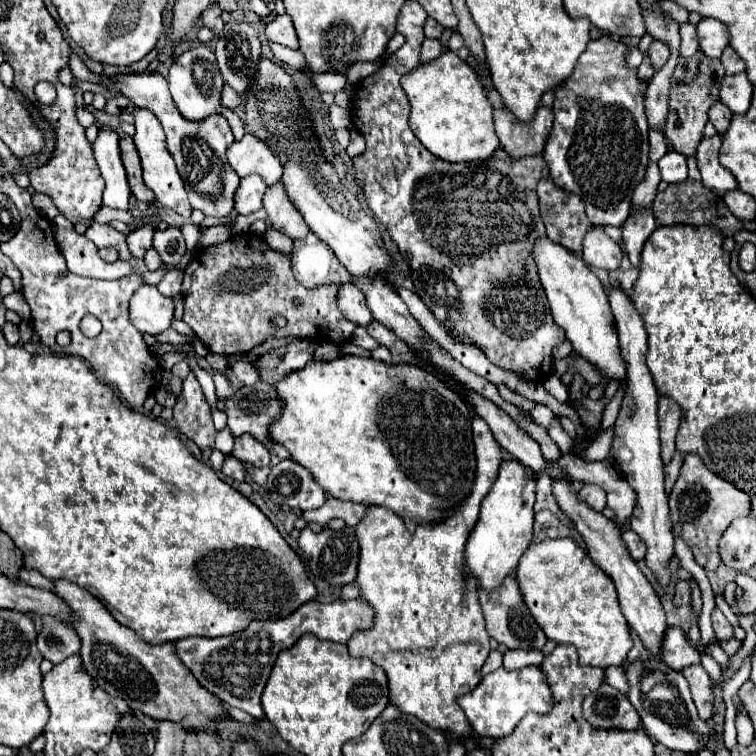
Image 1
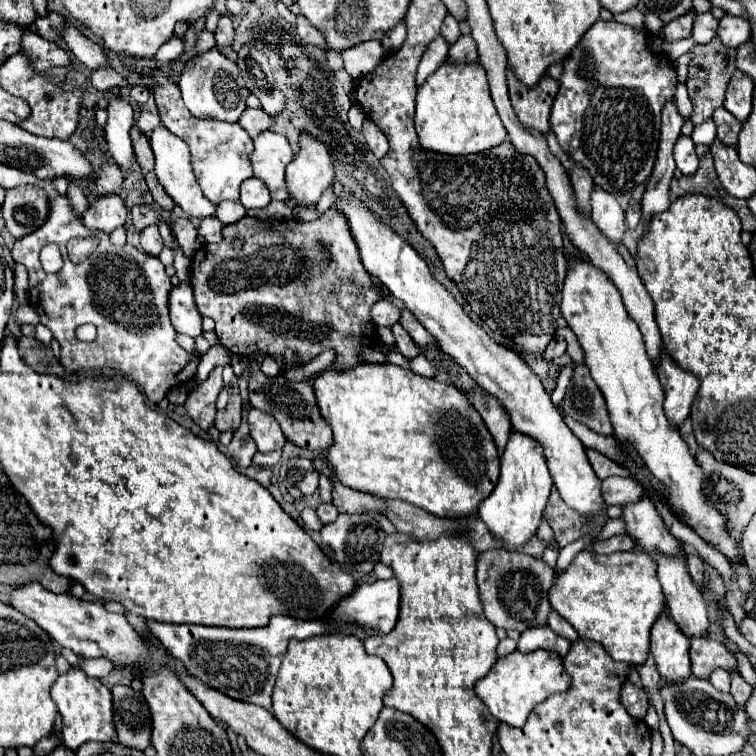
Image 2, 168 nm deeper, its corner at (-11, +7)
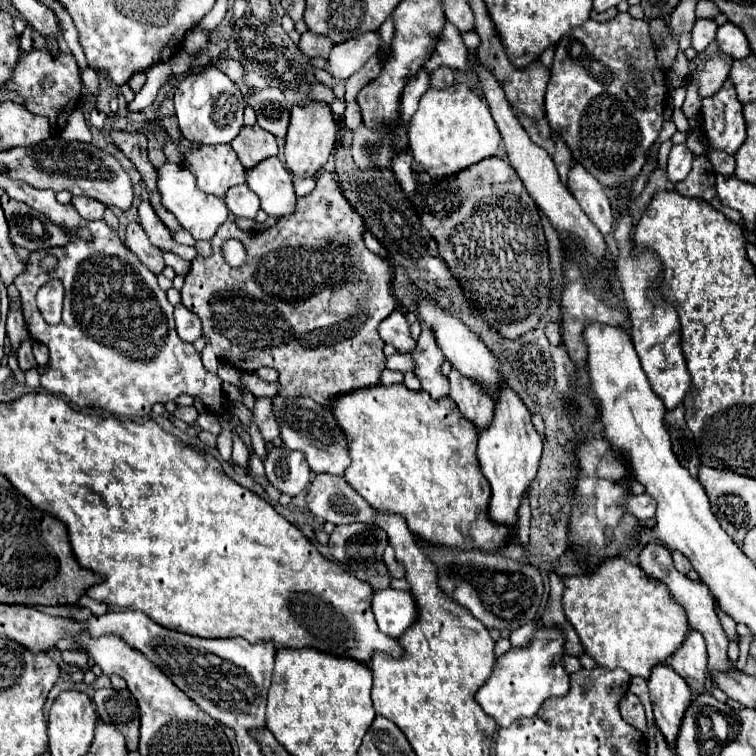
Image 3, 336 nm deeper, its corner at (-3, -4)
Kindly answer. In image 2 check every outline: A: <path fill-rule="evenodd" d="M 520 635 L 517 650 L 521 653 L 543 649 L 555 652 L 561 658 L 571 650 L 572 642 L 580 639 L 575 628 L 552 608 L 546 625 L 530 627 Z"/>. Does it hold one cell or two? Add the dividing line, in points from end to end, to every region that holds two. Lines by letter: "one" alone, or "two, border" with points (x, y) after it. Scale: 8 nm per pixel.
A: two, border (545, 625), (549, 625), (555, 632), (565, 636), (571, 642)

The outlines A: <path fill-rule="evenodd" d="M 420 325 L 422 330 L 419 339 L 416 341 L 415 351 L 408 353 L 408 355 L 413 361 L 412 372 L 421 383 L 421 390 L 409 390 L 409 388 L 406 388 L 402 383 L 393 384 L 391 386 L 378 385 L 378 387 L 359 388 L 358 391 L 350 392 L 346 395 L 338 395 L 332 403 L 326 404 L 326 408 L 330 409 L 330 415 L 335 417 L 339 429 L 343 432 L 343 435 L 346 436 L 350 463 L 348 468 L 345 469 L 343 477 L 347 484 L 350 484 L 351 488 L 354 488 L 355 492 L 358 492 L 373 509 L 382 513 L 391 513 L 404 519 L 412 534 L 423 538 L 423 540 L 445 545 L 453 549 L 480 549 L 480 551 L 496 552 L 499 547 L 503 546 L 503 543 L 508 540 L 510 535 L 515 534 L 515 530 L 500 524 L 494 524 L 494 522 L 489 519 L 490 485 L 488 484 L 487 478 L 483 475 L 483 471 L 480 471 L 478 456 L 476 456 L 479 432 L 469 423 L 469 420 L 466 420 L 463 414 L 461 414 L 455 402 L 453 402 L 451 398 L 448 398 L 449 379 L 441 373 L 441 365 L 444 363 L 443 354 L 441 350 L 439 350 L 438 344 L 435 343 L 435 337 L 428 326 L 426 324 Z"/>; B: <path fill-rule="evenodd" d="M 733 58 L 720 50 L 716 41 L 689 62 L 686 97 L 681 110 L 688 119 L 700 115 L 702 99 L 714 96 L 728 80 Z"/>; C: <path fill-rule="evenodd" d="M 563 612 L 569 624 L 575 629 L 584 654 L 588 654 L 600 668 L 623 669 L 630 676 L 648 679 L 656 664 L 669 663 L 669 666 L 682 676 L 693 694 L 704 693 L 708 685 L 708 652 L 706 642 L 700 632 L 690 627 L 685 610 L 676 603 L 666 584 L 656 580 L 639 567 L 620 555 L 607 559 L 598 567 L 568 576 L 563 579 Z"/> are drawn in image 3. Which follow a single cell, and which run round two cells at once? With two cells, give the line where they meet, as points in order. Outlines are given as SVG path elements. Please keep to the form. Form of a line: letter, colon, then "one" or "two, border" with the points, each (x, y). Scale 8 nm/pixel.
A: two, border (421, 389), (436, 398), (444, 395), (447, 396)
B: two, border (686, 86), (689, 83), (694, 83), (696, 85), (696, 93), (702, 98)
C: two, border (689, 626), (682, 641), (668, 658), (668, 661)

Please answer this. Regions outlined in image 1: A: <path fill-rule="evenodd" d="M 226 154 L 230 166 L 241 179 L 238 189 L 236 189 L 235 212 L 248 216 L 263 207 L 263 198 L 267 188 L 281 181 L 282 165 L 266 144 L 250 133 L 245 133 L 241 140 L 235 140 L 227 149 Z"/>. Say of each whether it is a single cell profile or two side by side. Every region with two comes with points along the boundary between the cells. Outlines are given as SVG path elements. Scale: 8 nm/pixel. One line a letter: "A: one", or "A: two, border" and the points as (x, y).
A: two, border (240, 178), (248, 174), (257, 173), (268, 186)

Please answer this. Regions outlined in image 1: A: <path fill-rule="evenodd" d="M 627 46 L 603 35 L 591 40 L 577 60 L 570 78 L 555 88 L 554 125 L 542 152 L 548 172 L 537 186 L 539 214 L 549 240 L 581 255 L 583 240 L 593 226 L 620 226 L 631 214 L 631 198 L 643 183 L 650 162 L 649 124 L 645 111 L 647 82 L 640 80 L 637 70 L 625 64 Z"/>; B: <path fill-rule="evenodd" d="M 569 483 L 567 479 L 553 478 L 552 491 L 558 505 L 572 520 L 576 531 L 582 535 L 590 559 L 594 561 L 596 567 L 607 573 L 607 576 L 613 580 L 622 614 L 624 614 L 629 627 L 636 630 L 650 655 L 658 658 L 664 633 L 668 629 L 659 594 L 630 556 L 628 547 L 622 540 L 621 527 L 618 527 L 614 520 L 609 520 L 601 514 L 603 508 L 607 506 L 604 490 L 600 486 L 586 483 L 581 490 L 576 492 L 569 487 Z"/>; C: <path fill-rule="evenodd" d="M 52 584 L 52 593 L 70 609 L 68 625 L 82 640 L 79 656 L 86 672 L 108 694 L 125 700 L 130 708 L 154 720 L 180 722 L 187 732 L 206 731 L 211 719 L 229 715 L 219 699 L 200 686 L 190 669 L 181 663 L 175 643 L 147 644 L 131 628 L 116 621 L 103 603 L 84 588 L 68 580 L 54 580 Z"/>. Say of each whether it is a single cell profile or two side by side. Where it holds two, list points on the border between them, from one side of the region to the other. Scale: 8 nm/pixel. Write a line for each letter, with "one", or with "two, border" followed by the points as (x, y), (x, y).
A: two, border (548, 172), (548, 176), (558, 187), (573, 194), (583, 204), (586, 216), (593, 225)
B: two, border (577, 492), (576, 496), (581, 502), (591, 509), (601, 512)
C: one

